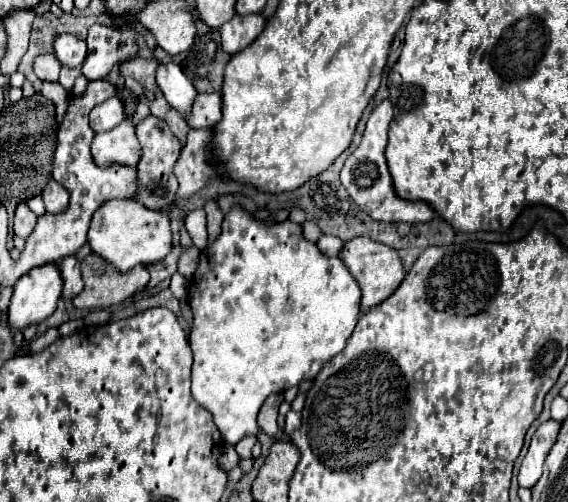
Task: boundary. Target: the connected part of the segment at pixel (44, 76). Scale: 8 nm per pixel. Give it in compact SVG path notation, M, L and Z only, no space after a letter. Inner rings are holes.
M44 53L44 55L38 55L36 61L34 61L34 73L42 79L42 81L58 81L58 75L60 75L60 61L56 59L54 53Z

